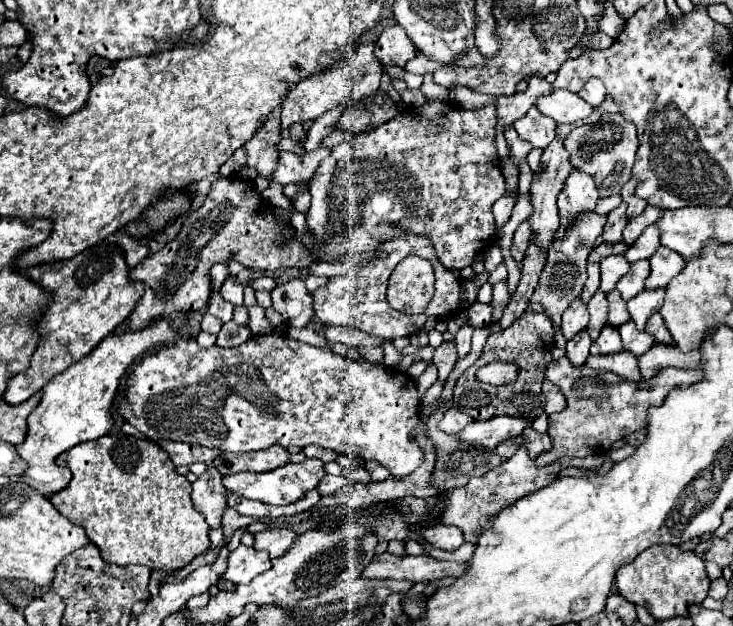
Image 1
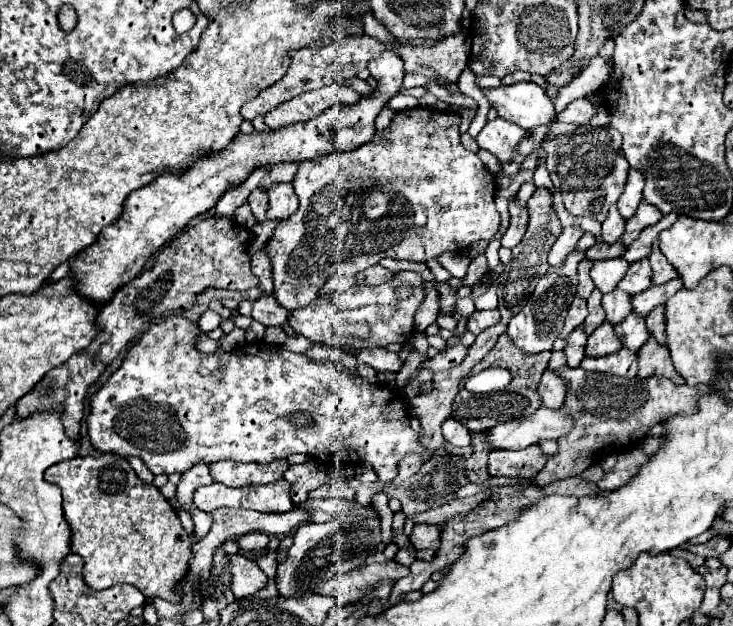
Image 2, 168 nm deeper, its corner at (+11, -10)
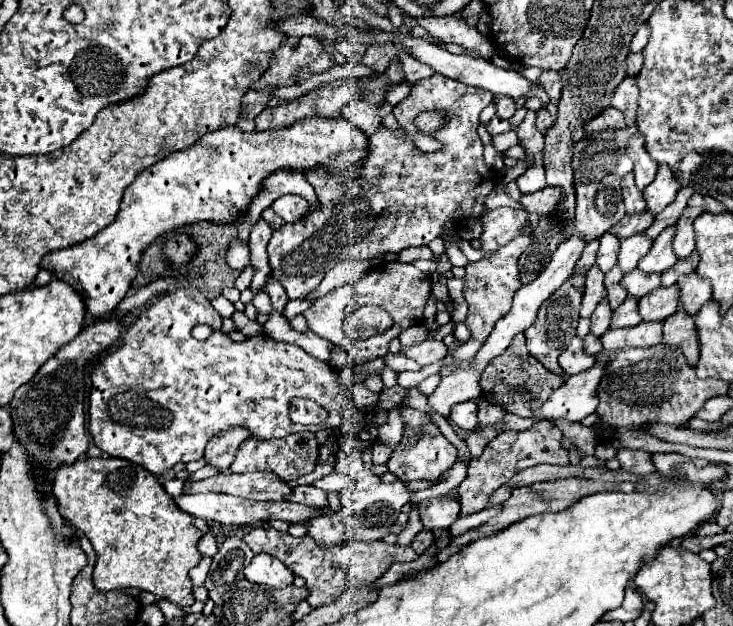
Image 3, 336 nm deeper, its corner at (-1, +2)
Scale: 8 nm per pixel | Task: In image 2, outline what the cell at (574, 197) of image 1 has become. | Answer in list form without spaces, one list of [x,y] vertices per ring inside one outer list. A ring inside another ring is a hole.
[[[566,226],[566,228],[562,228],[560,236],[556,238],[554,246],[548,252],[548,264],[550,266],[560,266],[564,262],[564,258],[568,256],[568,252],[572,252],[576,248],[576,244],[578,244],[582,234],[584,232],[578,226]]]

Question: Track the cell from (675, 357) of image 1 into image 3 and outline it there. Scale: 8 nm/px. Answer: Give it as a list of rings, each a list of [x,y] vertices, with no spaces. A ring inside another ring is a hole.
[[[676,310],[670,318],[666,318],[664,320],[664,342],[682,348],[684,356],[688,358],[688,362],[692,366],[698,364],[700,342],[698,342],[698,336],[696,336],[694,316],[686,316],[686,312]]]

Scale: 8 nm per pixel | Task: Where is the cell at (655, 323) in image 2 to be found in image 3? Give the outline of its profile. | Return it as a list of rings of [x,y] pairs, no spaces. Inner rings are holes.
[[[696,272],[680,276],[678,288],[682,292],[680,308],[684,308],[690,316],[694,316],[712,298],[712,288],[710,288],[708,280],[698,276]]]

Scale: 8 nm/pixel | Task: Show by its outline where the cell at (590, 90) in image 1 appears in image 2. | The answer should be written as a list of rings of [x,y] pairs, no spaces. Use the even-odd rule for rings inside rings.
[[[576,98],[576,100],[572,100],[572,102],[558,114],[558,122],[588,124],[594,114],[596,114],[596,108],[594,108],[586,98]]]

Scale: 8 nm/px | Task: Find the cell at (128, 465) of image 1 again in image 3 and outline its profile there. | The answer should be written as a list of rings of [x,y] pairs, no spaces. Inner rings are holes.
[[[80,458],[72,466],[62,466],[56,470],[52,494],[58,500],[62,518],[70,526],[78,528],[94,546],[96,566],[92,580],[96,590],[108,592],[120,588],[138,588],[142,592],[152,592],[154,596],[158,596],[156,600],[170,600],[180,608],[194,604],[188,572],[202,558],[202,554],[198,552],[198,540],[202,532],[194,528],[194,518],[182,512],[164,492],[154,474],[120,458]]]

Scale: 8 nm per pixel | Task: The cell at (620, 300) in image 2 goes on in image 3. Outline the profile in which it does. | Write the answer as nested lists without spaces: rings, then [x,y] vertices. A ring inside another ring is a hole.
[[[636,268],[622,278],[622,286],[628,290],[630,296],[642,298],[660,286],[660,274],[646,274],[646,272],[640,272]]]

